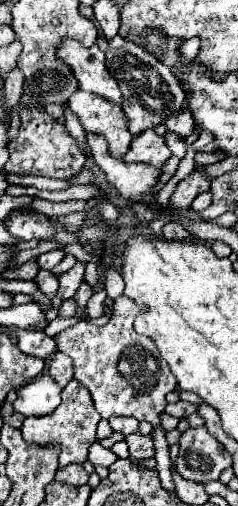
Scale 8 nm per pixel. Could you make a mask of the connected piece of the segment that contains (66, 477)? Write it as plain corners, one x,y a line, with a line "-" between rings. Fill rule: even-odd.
70,464
68,468
58,468
54,480
64,482
64,484
72,484
72,486
82,486
88,482
88,472
80,464

